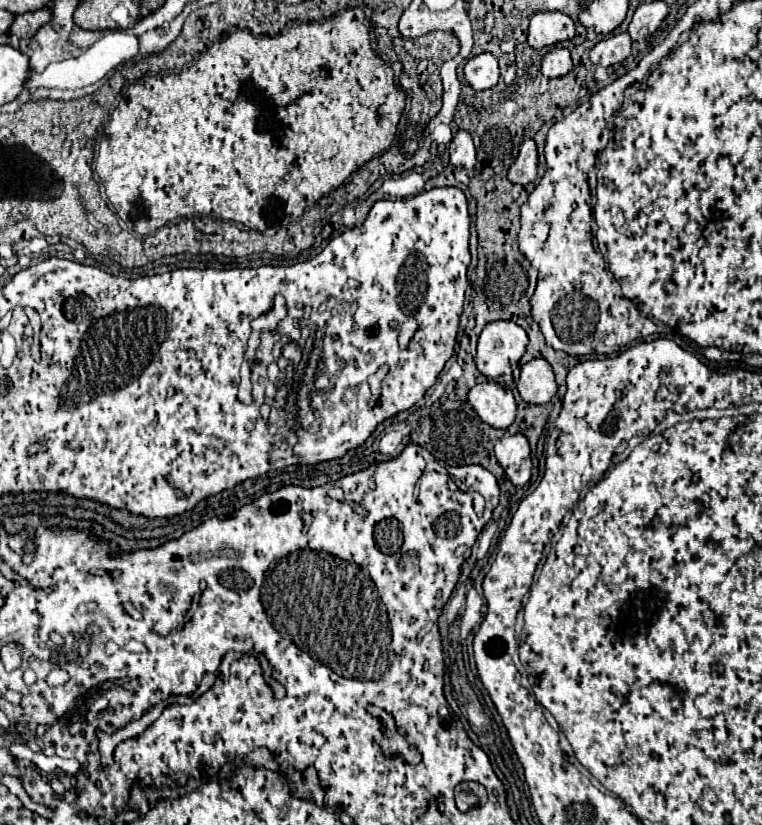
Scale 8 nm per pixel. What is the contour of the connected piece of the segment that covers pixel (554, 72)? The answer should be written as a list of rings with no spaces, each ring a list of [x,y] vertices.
[[[553,48],[543,56],[541,62],[541,72],[547,78],[561,78],[573,68],[571,64],[571,54],[567,48]]]

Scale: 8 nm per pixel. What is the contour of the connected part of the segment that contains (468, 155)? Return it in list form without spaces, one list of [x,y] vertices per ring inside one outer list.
[[[459,130],[451,144],[449,144],[449,162],[453,166],[461,168],[473,168],[475,166],[475,146],[471,140],[471,134],[465,130]]]

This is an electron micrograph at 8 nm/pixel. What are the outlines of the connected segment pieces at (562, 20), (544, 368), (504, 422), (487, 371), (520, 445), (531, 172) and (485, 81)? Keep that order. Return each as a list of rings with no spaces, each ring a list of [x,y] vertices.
[[[541,12],[531,18],[527,44],[535,50],[571,40],[575,36],[573,20],[563,12]]]
[[[533,358],[521,366],[517,382],[521,398],[529,404],[545,404],[557,394],[557,382],[551,364],[545,358]]]
[[[481,382],[469,390],[469,404],[479,418],[493,428],[507,428],[515,420],[517,404],[513,392],[497,382]]]
[[[497,320],[497,322],[489,322],[483,332],[479,334],[479,342],[477,342],[477,368],[481,374],[485,374],[487,378],[497,378],[503,374],[511,374],[513,366],[519,364],[521,356],[525,354],[525,346],[527,346],[529,338],[525,334],[525,330],[521,326],[517,326],[515,322],[507,322],[507,320]]]
[[[505,434],[495,442],[495,456],[515,486],[523,486],[531,478],[531,448],[523,434]]]
[[[525,140],[521,144],[521,152],[517,156],[517,160],[513,162],[513,166],[509,168],[509,180],[513,184],[529,184],[537,178],[537,164],[539,164],[539,158],[537,158],[537,146],[535,146],[535,140]]]
[[[489,52],[473,56],[465,64],[465,80],[473,90],[489,90],[499,80],[499,64],[497,58]]]

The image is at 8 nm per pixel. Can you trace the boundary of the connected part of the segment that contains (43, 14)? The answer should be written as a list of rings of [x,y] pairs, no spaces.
[[[43,8],[43,10],[35,10],[35,12],[25,12],[25,14],[19,14],[15,16],[13,20],[13,26],[11,26],[11,34],[17,36],[17,38],[33,38],[35,32],[47,24],[51,20],[51,10],[49,8]]]

